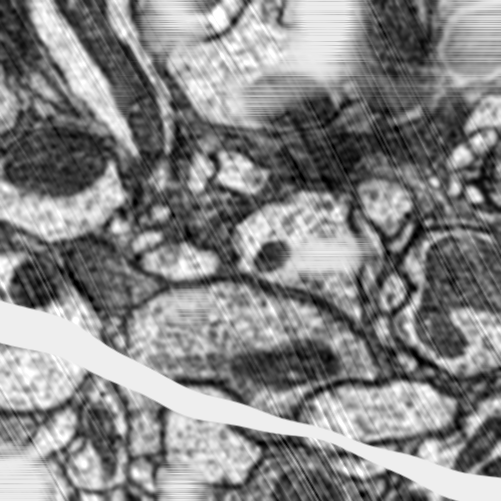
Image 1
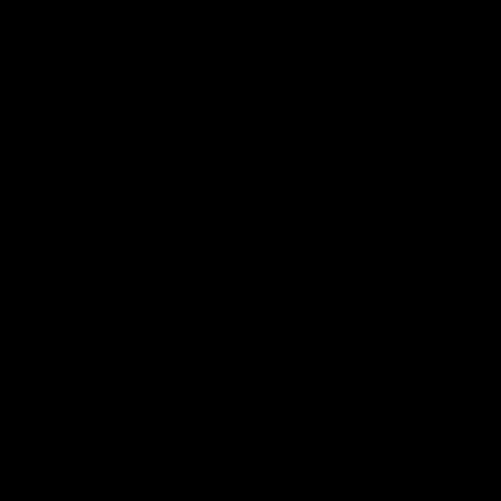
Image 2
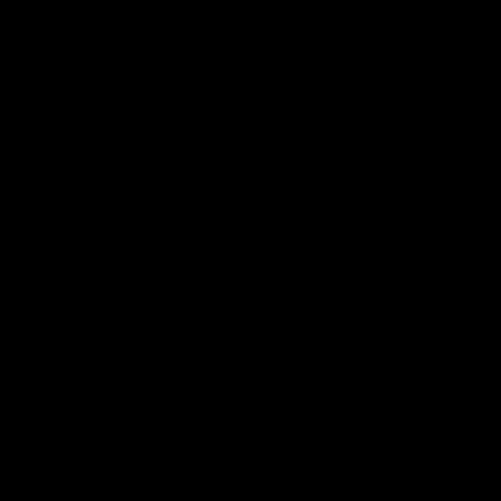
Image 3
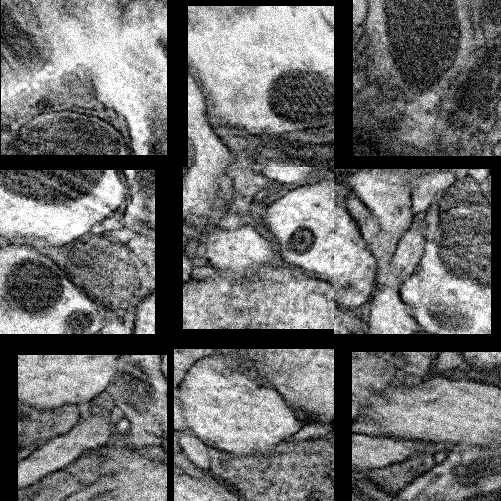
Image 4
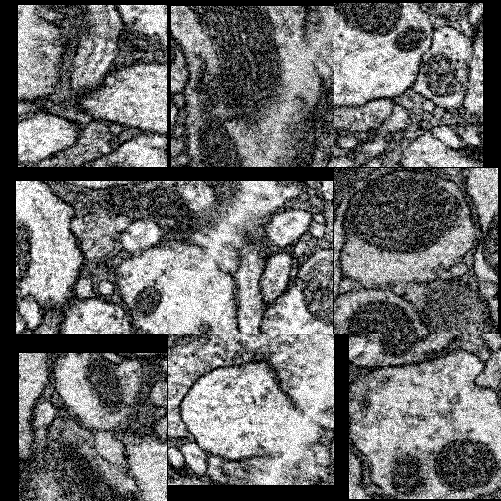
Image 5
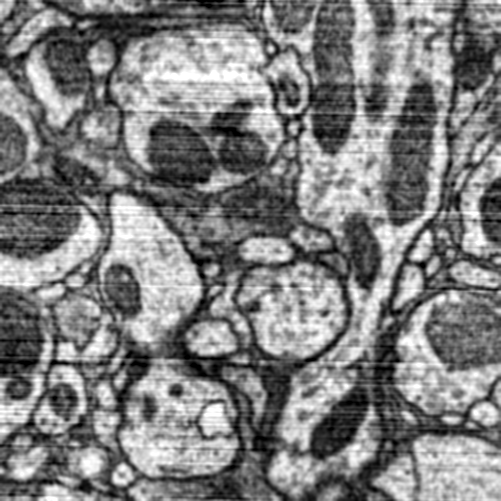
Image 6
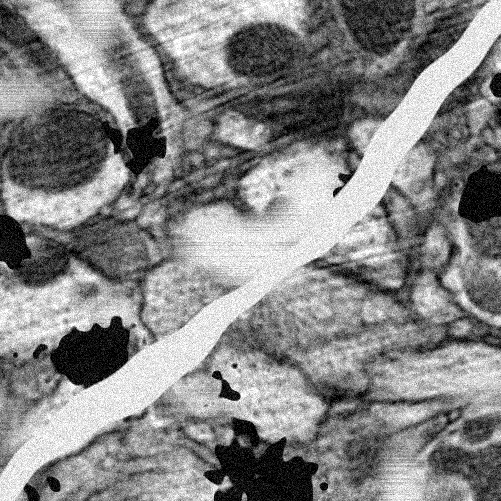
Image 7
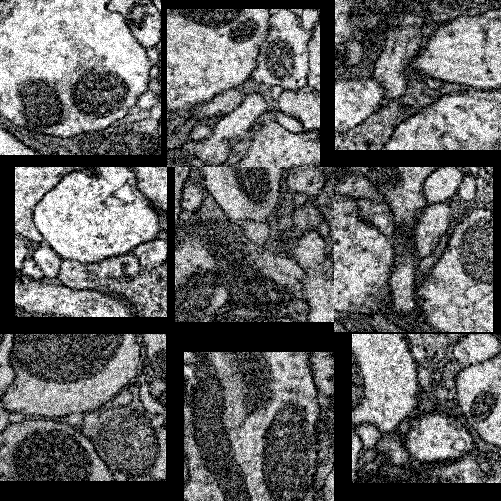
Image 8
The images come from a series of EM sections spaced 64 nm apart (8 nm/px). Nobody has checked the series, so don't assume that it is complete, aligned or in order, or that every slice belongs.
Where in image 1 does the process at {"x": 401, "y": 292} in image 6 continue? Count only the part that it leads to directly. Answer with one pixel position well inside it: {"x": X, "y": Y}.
{"x": 393, "y": 293}

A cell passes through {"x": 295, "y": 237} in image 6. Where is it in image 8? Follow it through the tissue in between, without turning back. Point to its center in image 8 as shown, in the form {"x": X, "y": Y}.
{"x": 356, "y": 186}

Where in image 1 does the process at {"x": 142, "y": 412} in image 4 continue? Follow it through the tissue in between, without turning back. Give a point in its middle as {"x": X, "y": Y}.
{"x": 103, "y": 464}

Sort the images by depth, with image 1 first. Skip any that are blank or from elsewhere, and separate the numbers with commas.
1, 7, 4, 5, 8, 6

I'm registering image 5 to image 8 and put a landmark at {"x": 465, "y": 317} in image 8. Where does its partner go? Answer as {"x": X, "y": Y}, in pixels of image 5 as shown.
{"x": 160, "y": 16}

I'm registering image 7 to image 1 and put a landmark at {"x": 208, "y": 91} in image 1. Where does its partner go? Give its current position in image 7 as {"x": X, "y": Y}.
{"x": 193, "y": 48}

